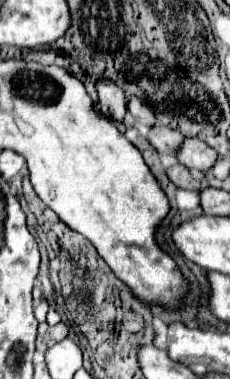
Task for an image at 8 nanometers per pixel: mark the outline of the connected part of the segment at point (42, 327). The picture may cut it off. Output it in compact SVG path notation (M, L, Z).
M46 321L38 325L38 337L36 337L36 351L40 351L42 355L48 351L48 347L56 345L58 341L62 341L68 335L68 327L64 323L58 325L48 325Z

